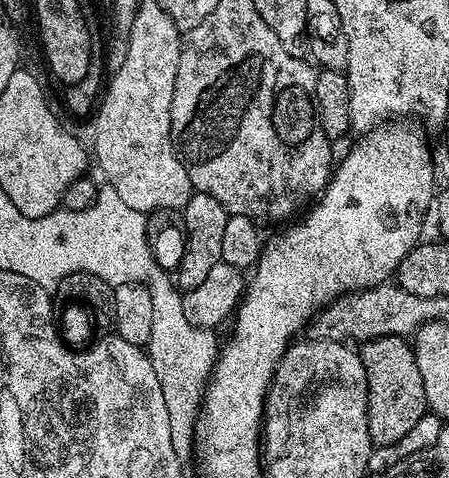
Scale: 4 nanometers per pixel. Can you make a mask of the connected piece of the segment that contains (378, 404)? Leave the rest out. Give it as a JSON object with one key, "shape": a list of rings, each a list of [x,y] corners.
{"shape":[[[384,336],[372,338],[360,346],[364,372],[368,380],[366,415],[370,441],[374,446],[396,444],[428,412],[424,396],[424,380],[420,368],[416,368],[416,356],[411,343],[405,337]]]}

